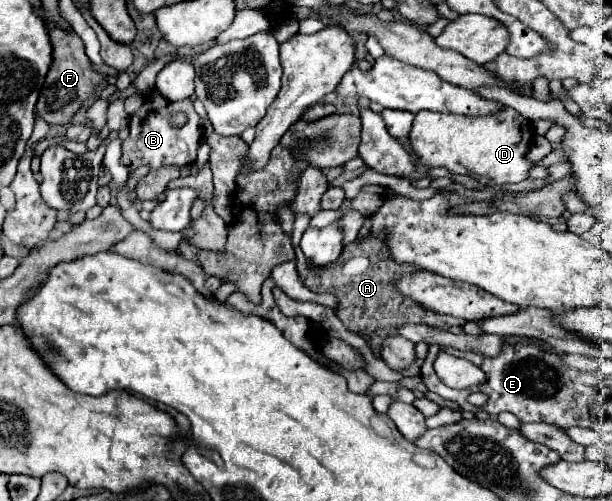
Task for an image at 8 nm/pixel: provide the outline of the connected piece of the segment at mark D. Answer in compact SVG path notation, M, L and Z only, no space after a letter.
M508 106L486 116L456 116L420 110L414 116L410 142L420 162L428 168L442 166L452 174L468 174L484 186L522 182L534 166L534 162L528 160L532 144L530 122L524 116L518 118L518 112Z

